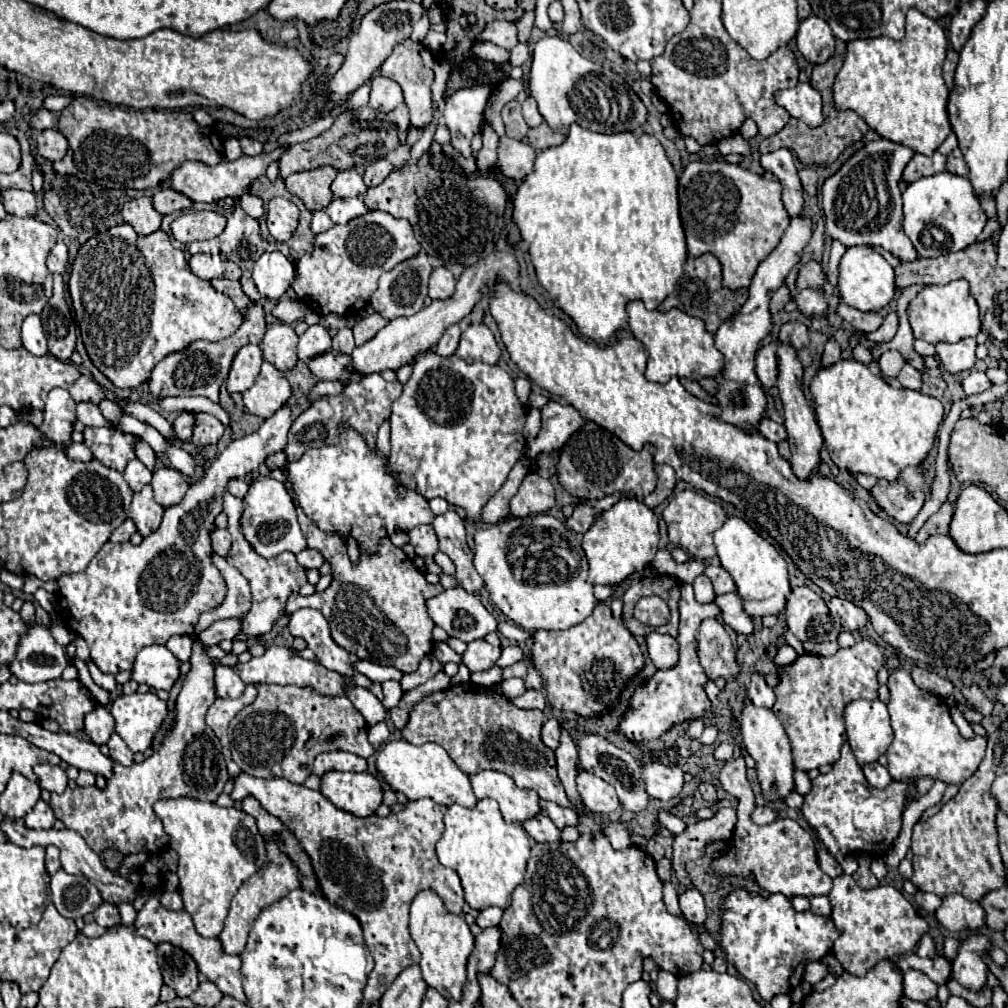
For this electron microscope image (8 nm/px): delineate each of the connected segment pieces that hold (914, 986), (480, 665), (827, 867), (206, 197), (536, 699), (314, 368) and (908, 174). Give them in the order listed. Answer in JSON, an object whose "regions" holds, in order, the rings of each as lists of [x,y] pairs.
{"regions":[[[[908,970],[904,974],[904,996],[916,1000],[916,1002],[928,1002],[932,998],[936,998],[938,986],[922,972],[918,970]]],[[[486,640],[470,642],[466,652],[462,654],[462,662],[468,666],[470,672],[488,670],[494,666],[494,662],[500,658],[500,648],[488,644]]],[[[818,850],[818,864],[820,864],[820,868],[830,876],[830,878],[836,878],[836,876],[840,876],[842,874],[842,868],[838,866],[838,862],[828,854],[828,850]]],[[[276,150],[272,154],[260,154],[260,156],[240,156],[238,160],[234,162],[228,162],[228,160],[222,160],[220,164],[216,166],[208,166],[204,162],[194,162],[194,160],[188,160],[184,164],[180,164],[176,170],[170,172],[170,176],[162,182],[164,186],[170,186],[172,190],[188,196],[192,202],[216,202],[216,200],[222,200],[222,198],[228,198],[228,196],[236,196],[240,198],[244,192],[248,192],[250,184],[266,172],[268,164],[278,160],[282,156],[284,150]]],[[[526,690],[522,696],[510,698],[510,702],[522,710],[532,710],[532,708],[544,710],[544,706],[546,706],[546,698],[540,690]]],[[[324,352],[318,354],[316,358],[306,360],[308,368],[312,374],[316,374],[320,380],[360,380],[358,374],[350,374],[348,364],[350,364],[350,356],[346,354],[332,354],[332,352]]],[[[938,150],[932,156],[914,154],[914,158],[908,162],[902,178],[906,182],[914,182],[922,176],[934,176],[934,174],[944,172],[944,170],[946,170],[946,156],[942,156]]]]}

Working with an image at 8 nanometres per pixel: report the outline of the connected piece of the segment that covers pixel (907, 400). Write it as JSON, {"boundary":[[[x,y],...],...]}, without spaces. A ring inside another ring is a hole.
{"boundary":[[[844,358],[834,366],[820,368],[810,382],[810,394],[832,462],[852,474],[862,472],[896,480],[906,464],[926,460],[944,418],[942,404],[936,398],[916,390],[896,390],[854,358]]]}

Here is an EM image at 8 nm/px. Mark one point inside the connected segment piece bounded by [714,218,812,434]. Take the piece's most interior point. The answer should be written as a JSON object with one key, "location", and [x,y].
{"location":[742,401]}

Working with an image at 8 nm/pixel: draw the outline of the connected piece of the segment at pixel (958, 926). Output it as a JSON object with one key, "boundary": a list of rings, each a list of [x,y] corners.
{"boundary":[[[948,894],[942,898],[942,906],[936,910],[938,922],[950,932],[976,930],[986,922],[986,914],[978,902],[970,902],[960,894]]]}

